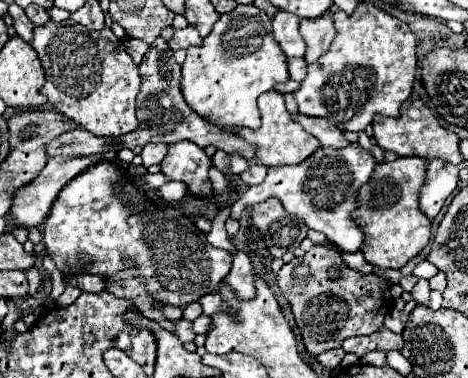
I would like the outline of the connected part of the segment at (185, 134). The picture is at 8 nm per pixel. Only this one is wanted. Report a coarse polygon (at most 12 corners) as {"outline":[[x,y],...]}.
{"outline":[[164,38],[140,64],[138,128],[122,146],[190,140],[252,162],[254,144],[202,120]]}

